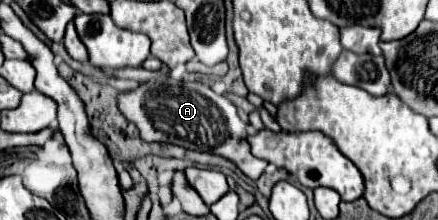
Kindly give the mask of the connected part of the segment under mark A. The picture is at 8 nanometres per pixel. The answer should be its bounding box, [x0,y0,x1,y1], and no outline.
[116,79,268,179]

